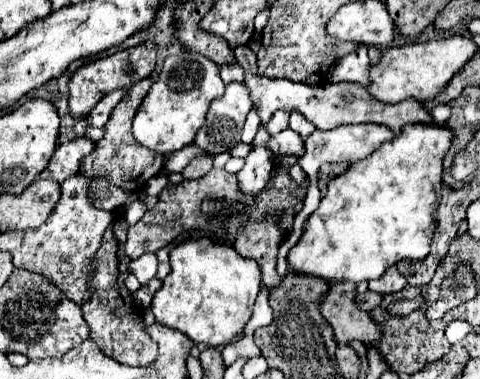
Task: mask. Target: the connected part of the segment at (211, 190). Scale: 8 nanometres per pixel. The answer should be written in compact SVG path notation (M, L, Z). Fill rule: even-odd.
M278 164L278 168L274 166L266 188L258 196L246 196L238 186L236 174L230 174L224 168L212 168L200 180L182 180L180 184L168 184L160 192L158 204L152 210L148 210L142 216L142 220L136 222L128 230L128 240L124 244L124 252L130 260L134 260L146 252L156 252L164 246L170 246L180 234L184 234L188 230L212 230L214 240L236 238L238 232L242 232L242 228L248 222L266 220L268 214L272 214L272 212L278 212L276 224L278 224L280 232L284 236L288 236L288 232L292 232L296 204L298 204L298 200L300 202L304 200L308 182L310 182L308 178L302 184L294 182L294 178L290 176L290 166ZM210 202L212 202L212 210L206 210L210 206Z

